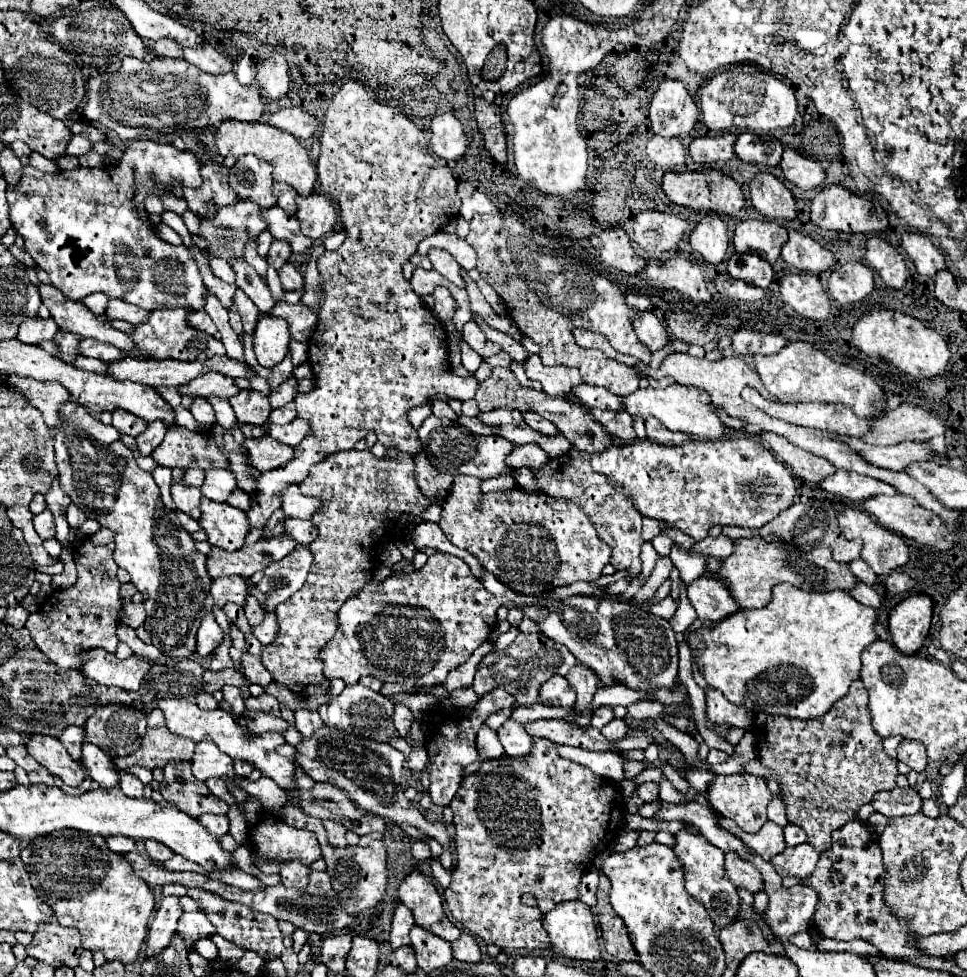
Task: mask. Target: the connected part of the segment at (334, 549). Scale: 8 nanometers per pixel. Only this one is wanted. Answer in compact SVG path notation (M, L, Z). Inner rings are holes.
M338 451L318 463L318 471L308 477L300 491L304 495L318 497L324 507L312 517L318 527L318 539L310 543L314 563L308 579L300 591L276 607L280 633L272 645L262 649L262 663L272 673L272 679L286 685L298 697L326 695L330 681L322 675L322 661L318 659L320 649L336 633L336 613L342 603L354 597L370 579L378 565L378 547L382 537L374 537L374 527L382 525L388 533L388 541L400 539L408 533L412 517L432 503L422 495L414 479L412 461L390 463L390 471L382 477L382 459L376 459L366 451Z

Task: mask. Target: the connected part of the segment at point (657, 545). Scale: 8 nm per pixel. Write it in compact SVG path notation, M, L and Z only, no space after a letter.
M658 535L658 537L652 541L652 545L654 545L654 549L656 549L660 555L670 555L670 549L672 549L674 541L672 541L670 537L666 537L666 535Z

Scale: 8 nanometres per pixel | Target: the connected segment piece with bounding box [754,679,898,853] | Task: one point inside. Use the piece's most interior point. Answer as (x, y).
(825, 779)

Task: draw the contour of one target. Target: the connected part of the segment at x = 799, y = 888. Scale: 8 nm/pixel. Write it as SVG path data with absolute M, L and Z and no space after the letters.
M750 851L752 855L752 865L762 873L764 883L766 883L766 893L770 897L770 905L766 909L766 921L772 929L772 933L776 937L782 939L790 939L794 933L806 931L810 927L810 923L814 921L814 911L816 911L816 901L818 901L818 893L812 887L806 885L794 885L790 889L784 889L780 883L780 875L774 871L774 867L766 861L762 861L754 851Z

